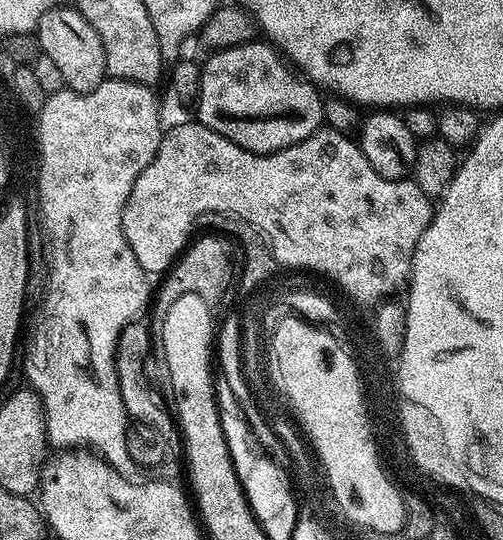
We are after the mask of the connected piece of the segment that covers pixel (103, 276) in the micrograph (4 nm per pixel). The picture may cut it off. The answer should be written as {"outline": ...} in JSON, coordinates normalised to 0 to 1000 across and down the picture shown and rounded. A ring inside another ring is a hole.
{"outline":[[[217,144],[171,174],[151,174],[147,167],[131,163],[115,174],[91,180],[72,226],[70,263],[78,272],[78,313],[70,331],[74,374],[82,380],[82,411],[89,417],[89,441],[97,446],[97,524],[89,530],[89,561],[82,567],[82,583],[76,585],[74,606],[66,611],[66,635],[50,656],[50,693],[58,698],[56,713],[80,730],[82,748],[89,754],[89,807],[95,824],[113,826],[105,830],[183,830],[219,863],[243,874],[270,872],[274,861],[254,841],[252,769],[231,693],[233,633],[239,630],[241,611],[266,594],[276,583],[272,580],[288,565],[290,572],[300,559],[298,517],[276,481],[268,481],[268,467],[260,467],[260,452],[252,452],[252,437],[245,430],[245,385],[252,378],[252,363],[260,363],[260,348],[268,348],[276,319],[292,311],[292,304],[300,304],[320,265],[324,231],[320,233],[320,211],[312,206],[312,181],[304,172],[294,159],[280,159],[272,152],[247,152],[243,144]]]}

